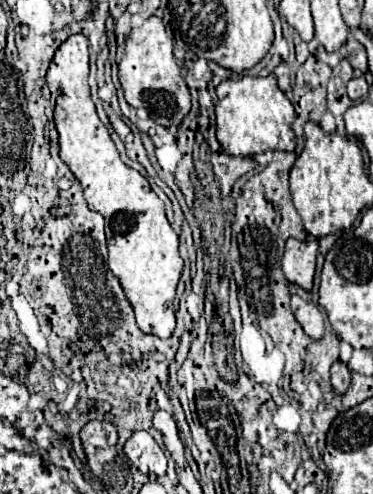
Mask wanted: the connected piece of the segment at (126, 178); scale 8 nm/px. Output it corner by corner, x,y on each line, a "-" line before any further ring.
72,34
56,50
48,66
46,82
54,100
60,158
78,178
90,210
100,212
106,220
110,270
120,280
136,312
138,328
146,334
170,338
176,326
172,300
182,272
178,234
166,218
164,202
152,192
148,180
140,172
120,160
108,128
96,114
88,86
88,38
84,34

